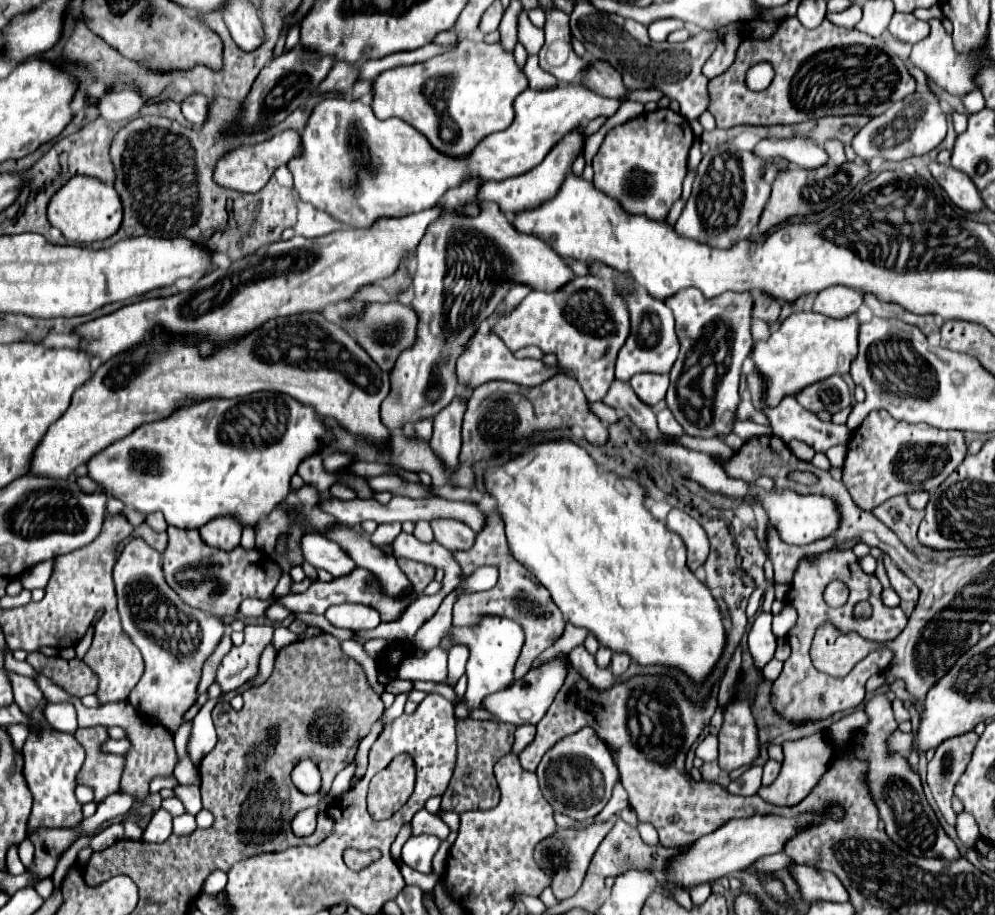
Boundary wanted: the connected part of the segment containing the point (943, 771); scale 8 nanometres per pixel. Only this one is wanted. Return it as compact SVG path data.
M974 731L946 739L936 749L932 761L928 761L928 787L946 819L948 825L956 827L956 813L952 811L950 799L956 781L966 771L966 765L976 747L978 735Z

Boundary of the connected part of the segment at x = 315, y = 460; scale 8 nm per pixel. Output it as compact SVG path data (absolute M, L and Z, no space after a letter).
M312 455L306 461L300 463L298 467L298 475L304 479L306 485L316 487L320 493L328 491L338 479L340 479L340 471L328 473L322 465L322 455Z

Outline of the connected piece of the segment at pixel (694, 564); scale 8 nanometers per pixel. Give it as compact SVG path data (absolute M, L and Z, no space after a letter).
M672 509L666 525L670 531L678 533L682 537L682 541L686 543L688 549L688 567L692 571L696 571L700 565L704 565L704 561L708 559L708 537L702 531L702 525L692 519L688 513L680 511L680 509Z

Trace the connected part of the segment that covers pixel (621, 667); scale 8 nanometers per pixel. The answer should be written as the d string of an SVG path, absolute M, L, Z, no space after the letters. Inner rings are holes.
M618 653L618 655L612 655L610 669L612 669L614 677L620 677L620 675L622 675L622 673L628 669L628 665L630 665L630 657L626 657L626 655L622 655L622 653Z

